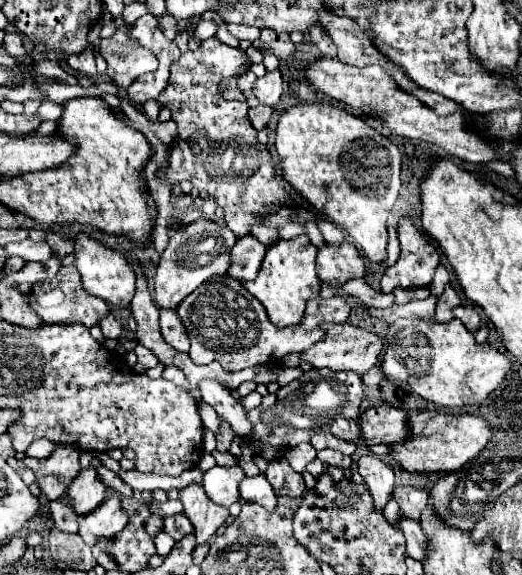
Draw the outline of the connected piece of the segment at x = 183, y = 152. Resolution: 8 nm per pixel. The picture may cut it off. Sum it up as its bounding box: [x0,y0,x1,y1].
[143,38,295,236]

